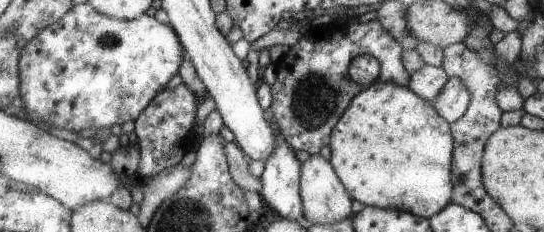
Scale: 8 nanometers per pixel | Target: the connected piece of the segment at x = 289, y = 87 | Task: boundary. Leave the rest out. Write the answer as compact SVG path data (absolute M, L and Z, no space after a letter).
M380 19L310 27L301 32L300 41L277 65L278 80L271 85L274 102L270 109L280 127L278 131L291 147L315 155L326 145L331 146L334 127L364 89L350 76L350 65L356 57L372 55L380 61L379 82L407 87L411 74L403 63L403 46L386 30Z

